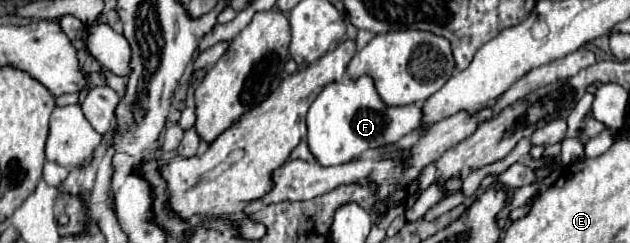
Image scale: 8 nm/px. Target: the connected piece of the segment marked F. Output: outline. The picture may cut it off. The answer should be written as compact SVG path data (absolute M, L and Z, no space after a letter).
M369 75L349 83L329 83L313 101L307 113L307 143L317 163L331 167L349 163L365 149L399 141L403 135L417 131L421 125L421 103L405 107L389 107L381 101Z

